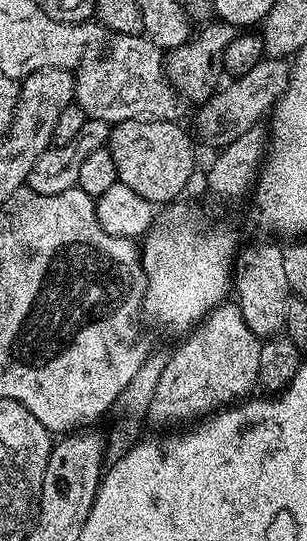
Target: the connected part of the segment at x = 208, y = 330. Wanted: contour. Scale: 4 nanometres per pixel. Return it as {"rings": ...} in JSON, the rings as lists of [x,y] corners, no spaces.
{"rings":[[[217,306],[186,334],[189,335],[185,343],[174,349],[151,400],[147,418],[157,426],[165,426],[169,421],[188,423],[200,420],[248,399],[259,386],[257,377],[262,339],[247,328],[247,320],[243,320],[238,306]]]}

